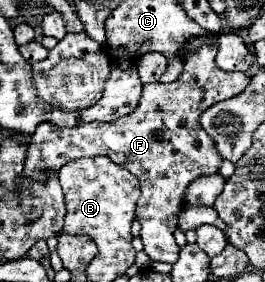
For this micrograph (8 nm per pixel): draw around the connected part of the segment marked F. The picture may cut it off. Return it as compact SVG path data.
M215 43L203 45L185 59L183 73L177 81L169 85L143 85L143 95L137 109L117 121L95 121L79 127L57 127L43 121L37 125L37 131L31 137L23 169L25 175L37 179L43 177L45 169L59 169L65 161L93 155L107 155L117 165L125 165L125 169L131 171L141 185L141 197L135 213L141 223L143 251L151 261L175 263L179 259L179 245L173 239L173 231L177 229L177 215L183 209L183 191L189 181L201 175L217 173L223 163L213 139L203 133L199 117L213 103L239 95L249 83L249 75L245 73L229 73L219 69L215 63L215 53Z

